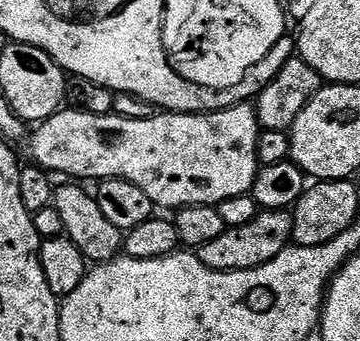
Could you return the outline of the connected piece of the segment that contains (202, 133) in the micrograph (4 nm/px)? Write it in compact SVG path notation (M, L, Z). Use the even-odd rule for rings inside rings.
M249 103L233 105L230 109L220 109L214 113L167 113L161 111L151 119L127 119L116 115L104 117L103 115L87 113L85 110L76 107L65 107L58 111L55 116L48 117L45 121L40 122L36 129L37 134L34 137L32 134L28 138L27 146L29 145L30 151L33 152L32 160L50 174L66 173L69 176L66 178L69 179L81 179L77 177L93 177L92 179L118 177L119 179L127 179L131 183L135 183L135 187L140 187L153 200L154 206L161 208L162 205L163 208L170 209L170 211L186 209L189 205L212 205L216 207L223 204L227 199L235 199L239 195L249 193L257 178L259 168L257 164L257 144L259 143L259 135L263 131L261 124L257 122L257 110Z

